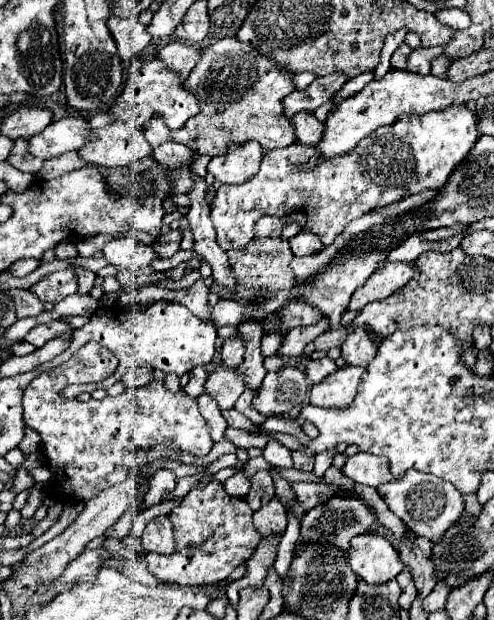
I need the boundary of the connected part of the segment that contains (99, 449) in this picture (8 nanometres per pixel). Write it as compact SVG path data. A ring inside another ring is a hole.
M87 342L87 346L81 346L67 362L33 378L23 394L23 420L25 426L41 436L46 467L53 470L51 486L63 488L65 494L77 500L89 500L101 490L131 478L131 474L141 480L145 474L137 472L139 468L159 458L177 460L177 450L205 456L213 446L211 430L199 414L197 400L189 398L185 390L167 390L159 380L143 388L127 388L115 398L91 398L89 402L63 398L59 394L67 384L99 382L111 376L117 364L117 358L105 346ZM145 412L151 412L149 420L145 420ZM141 450L149 450L149 456L137 454Z

